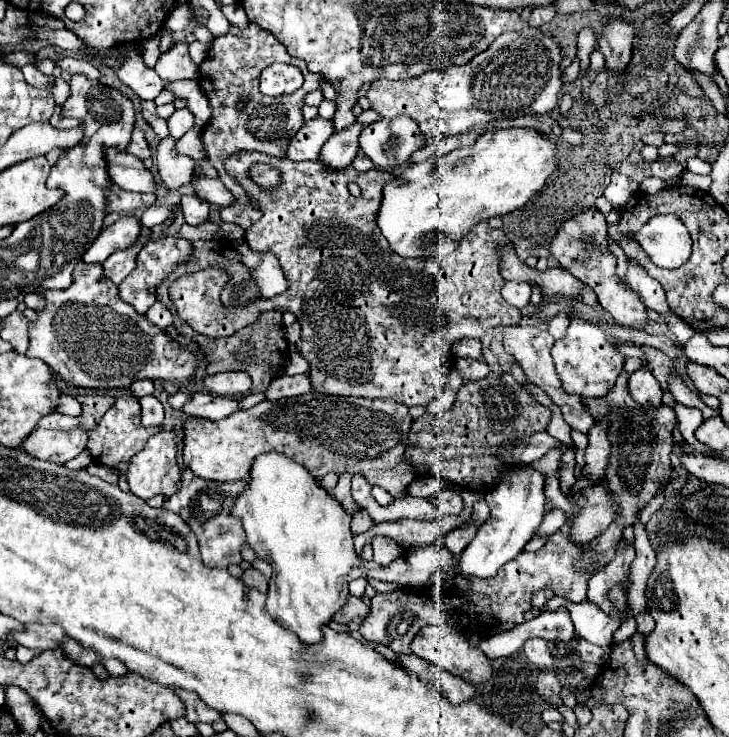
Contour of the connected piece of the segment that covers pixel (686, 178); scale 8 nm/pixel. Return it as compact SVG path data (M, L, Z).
M689 170L683 172L681 184L688 187L700 189L700 191L707 191L711 184L710 175L699 175Z

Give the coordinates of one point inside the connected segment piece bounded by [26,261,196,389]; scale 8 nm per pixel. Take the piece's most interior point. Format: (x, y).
(85, 333)

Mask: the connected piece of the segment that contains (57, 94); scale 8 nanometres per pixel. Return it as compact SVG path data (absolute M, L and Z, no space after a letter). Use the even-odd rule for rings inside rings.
M58 77L58 79L54 79L54 83L52 83L50 87L46 87L46 91L54 97L54 101L56 101L58 105L62 105L62 103L66 101L68 93L70 93L70 85Z

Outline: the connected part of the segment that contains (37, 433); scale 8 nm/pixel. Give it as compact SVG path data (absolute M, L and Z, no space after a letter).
M79 427L70 431L34 429L20 449L30 453L32 457L64 465L84 451L87 441L87 432Z

